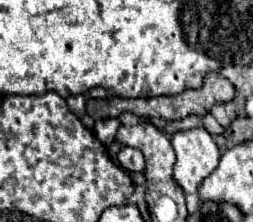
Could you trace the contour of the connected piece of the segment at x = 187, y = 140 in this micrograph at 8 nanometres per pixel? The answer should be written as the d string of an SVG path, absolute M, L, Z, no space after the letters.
M205 128L179 130L171 136L177 162L173 166L173 178L185 194L197 192L197 186L217 168L219 148L213 136Z

